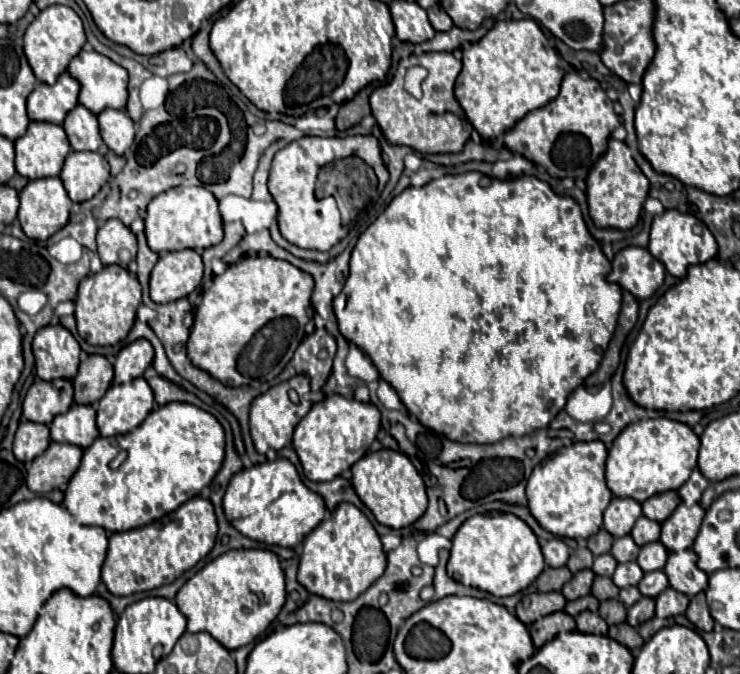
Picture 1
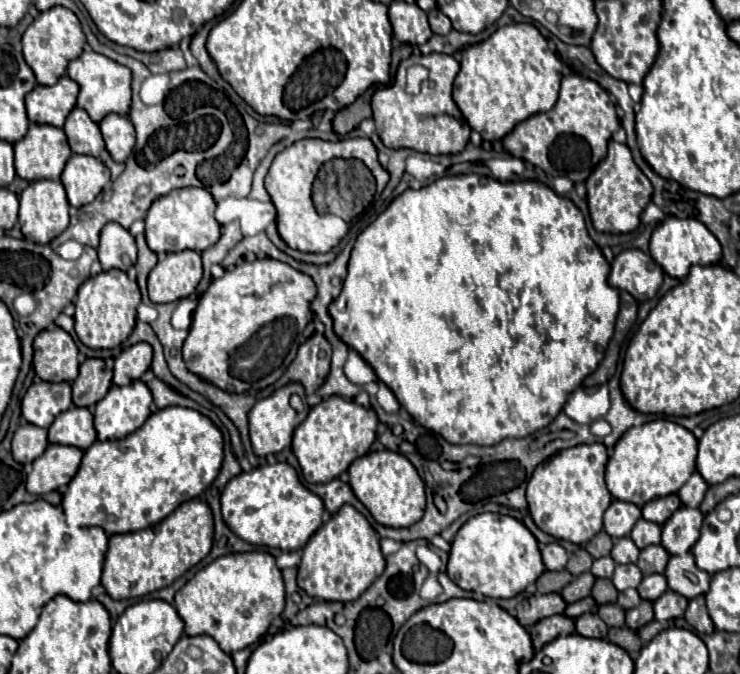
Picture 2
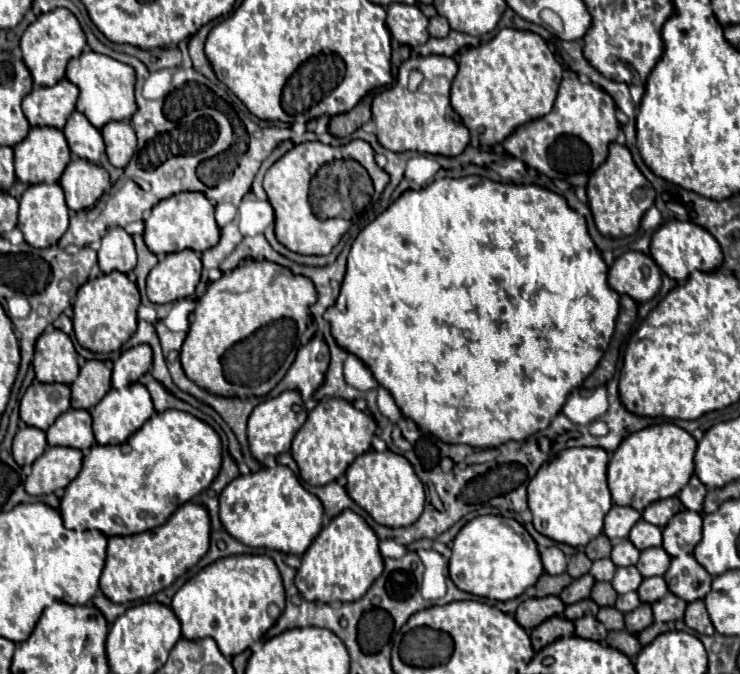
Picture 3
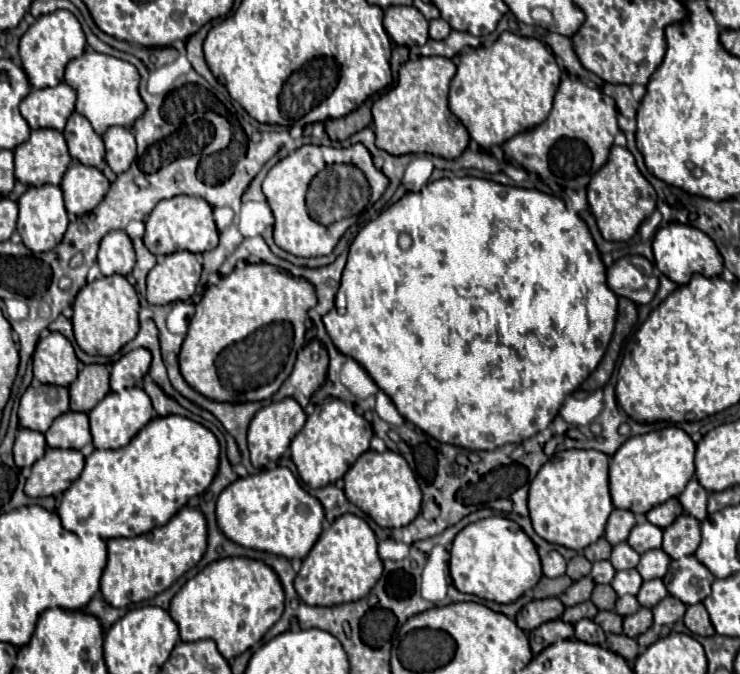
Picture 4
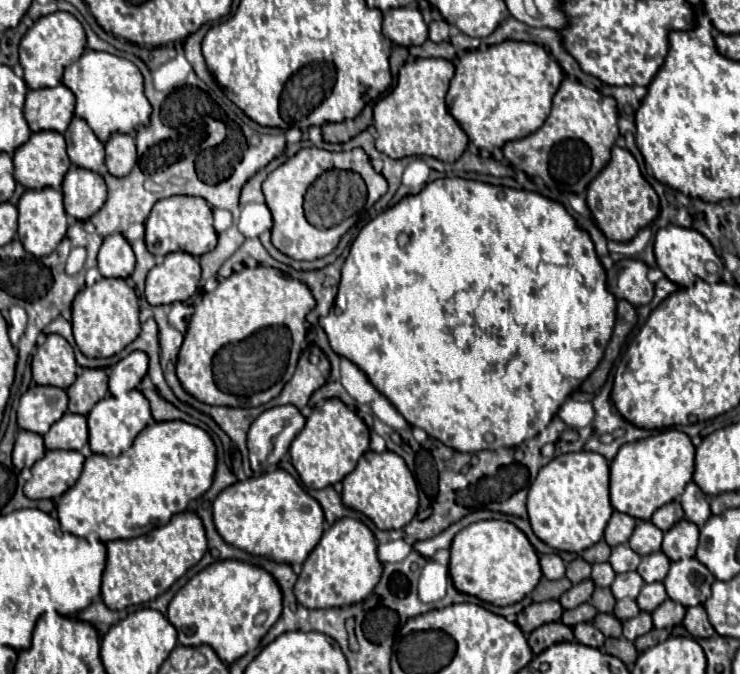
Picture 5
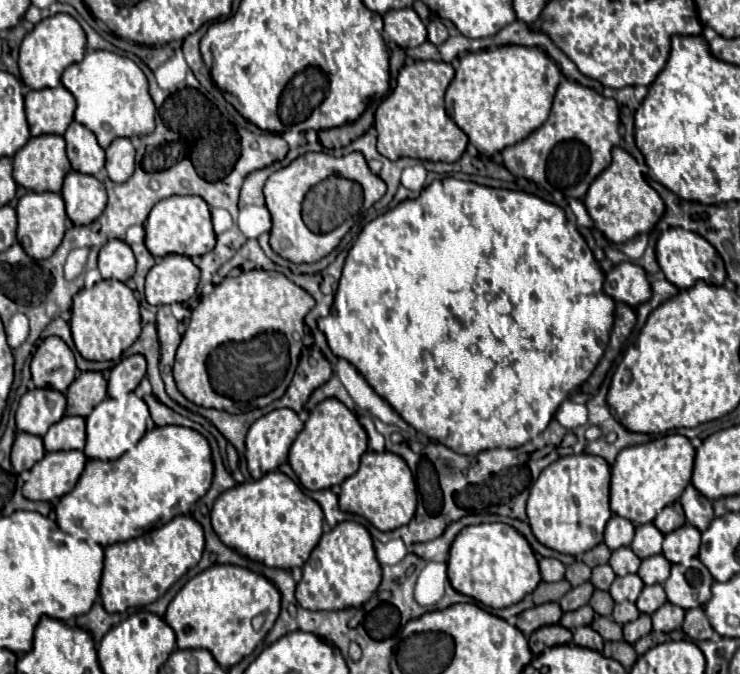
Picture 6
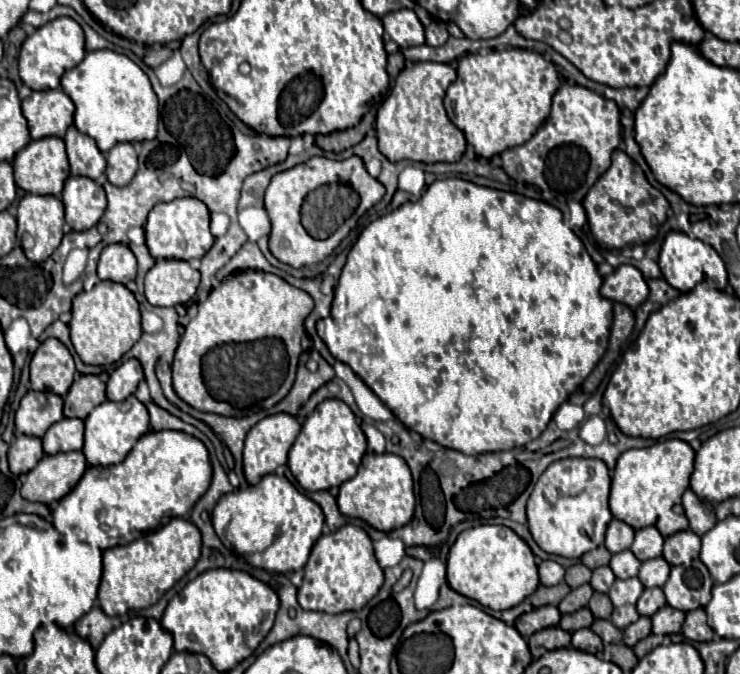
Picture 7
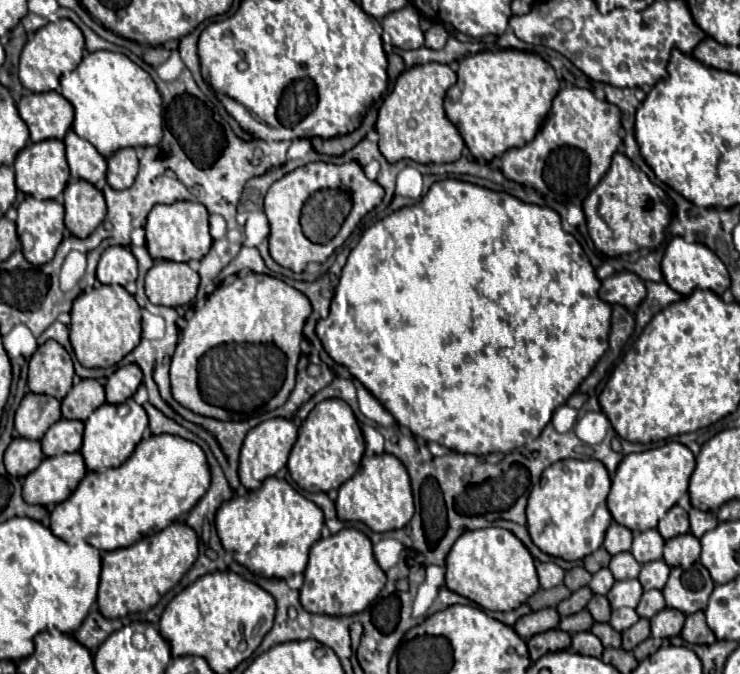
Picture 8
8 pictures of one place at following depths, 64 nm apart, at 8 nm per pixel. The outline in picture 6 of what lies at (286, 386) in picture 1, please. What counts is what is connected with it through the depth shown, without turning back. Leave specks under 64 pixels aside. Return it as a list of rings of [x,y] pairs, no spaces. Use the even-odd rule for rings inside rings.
[[[288,408],[274,410],[250,426],[248,436],[246,436],[246,462],[248,462],[248,472],[252,474],[254,480],[260,480],[260,476],[276,470],[280,464],[286,462],[288,450],[290,450],[292,442],[296,440],[298,432],[302,430],[302,426],[304,424],[296,416],[296,412],[288,410]]]

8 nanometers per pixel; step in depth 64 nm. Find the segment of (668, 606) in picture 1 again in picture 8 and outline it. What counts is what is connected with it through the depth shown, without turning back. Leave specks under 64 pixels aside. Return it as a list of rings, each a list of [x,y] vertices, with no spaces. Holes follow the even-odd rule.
[[[664,608],[662,612],[658,612],[650,624],[652,624],[652,636],[654,638],[672,638],[678,636],[682,626],[684,626],[684,614],[676,612],[672,608]]]

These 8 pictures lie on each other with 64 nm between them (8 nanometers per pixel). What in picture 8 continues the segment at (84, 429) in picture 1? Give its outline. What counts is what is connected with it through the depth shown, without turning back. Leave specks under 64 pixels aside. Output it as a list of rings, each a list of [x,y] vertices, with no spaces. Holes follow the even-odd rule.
[[[58,420],[48,432],[44,434],[42,452],[44,456],[56,456],[64,452],[78,452],[82,446],[82,432],[84,424],[78,420]]]

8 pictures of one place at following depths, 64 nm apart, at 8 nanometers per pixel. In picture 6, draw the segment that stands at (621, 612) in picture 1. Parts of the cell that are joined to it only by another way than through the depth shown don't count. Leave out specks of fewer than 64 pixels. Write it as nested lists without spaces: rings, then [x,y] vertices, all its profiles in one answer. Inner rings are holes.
[[[596,616],[590,626],[592,626],[596,632],[600,632],[600,636],[602,636],[604,640],[612,640],[612,642],[620,642],[620,640],[622,640],[622,626],[616,624],[612,618]]]

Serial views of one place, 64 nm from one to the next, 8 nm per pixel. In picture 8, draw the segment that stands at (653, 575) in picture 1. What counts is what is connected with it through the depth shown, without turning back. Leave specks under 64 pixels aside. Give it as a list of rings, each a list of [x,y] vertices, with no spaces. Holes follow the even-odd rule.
[[[648,590],[648,592],[642,594],[642,600],[636,606],[636,612],[638,612],[640,618],[648,618],[650,620],[656,612],[660,612],[664,608],[666,608],[666,604],[664,604],[662,592],[660,590]]]

